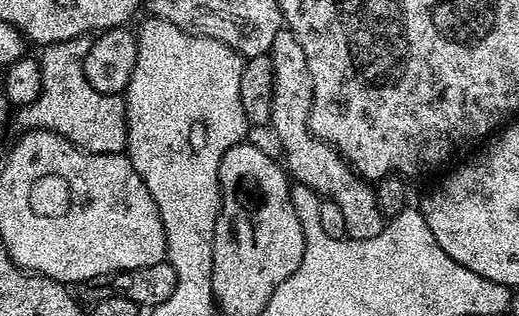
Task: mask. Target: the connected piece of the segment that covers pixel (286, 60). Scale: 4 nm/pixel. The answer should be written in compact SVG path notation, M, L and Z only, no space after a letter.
M282 28L278 36L274 36L270 57L276 73L270 130L276 133L276 138L284 149L282 162L289 175L297 183L311 188L321 199L338 204L342 217L346 219L349 238L370 240L370 236L378 236L386 219L382 214L382 208L378 206L375 185L368 179L361 178L329 142L313 136L308 126L312 107L312 81L310 68L306 64L306 52L302 52L302 44L298 44L298 40L289 30Z

